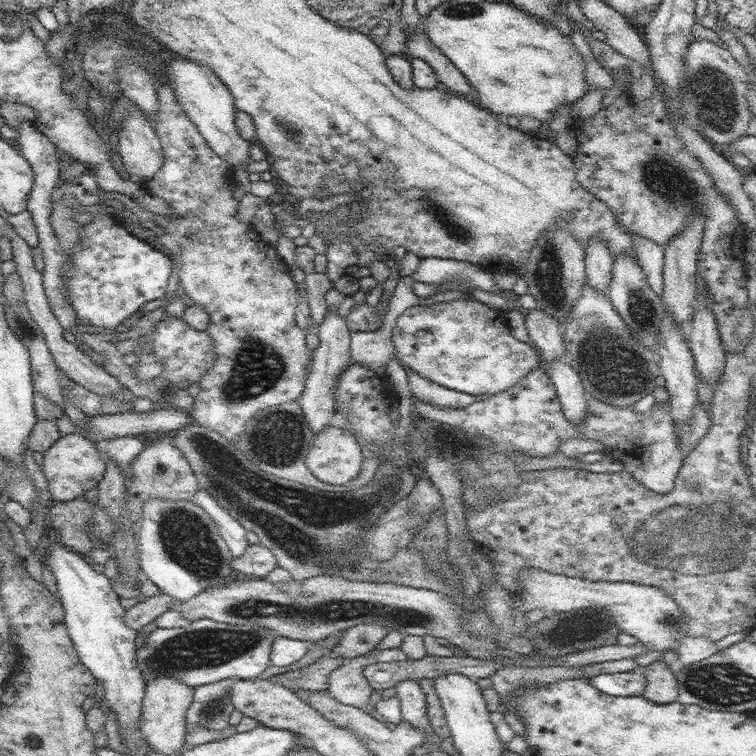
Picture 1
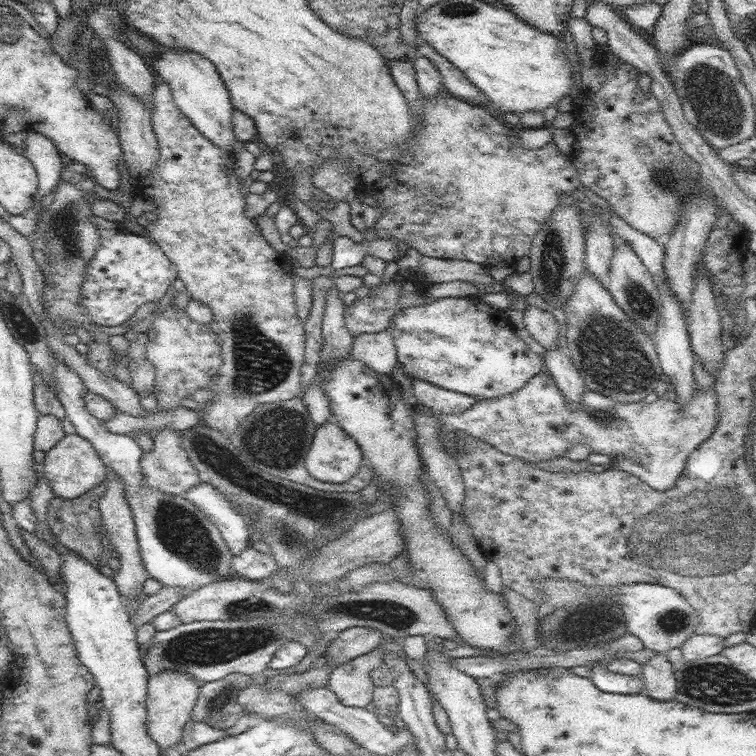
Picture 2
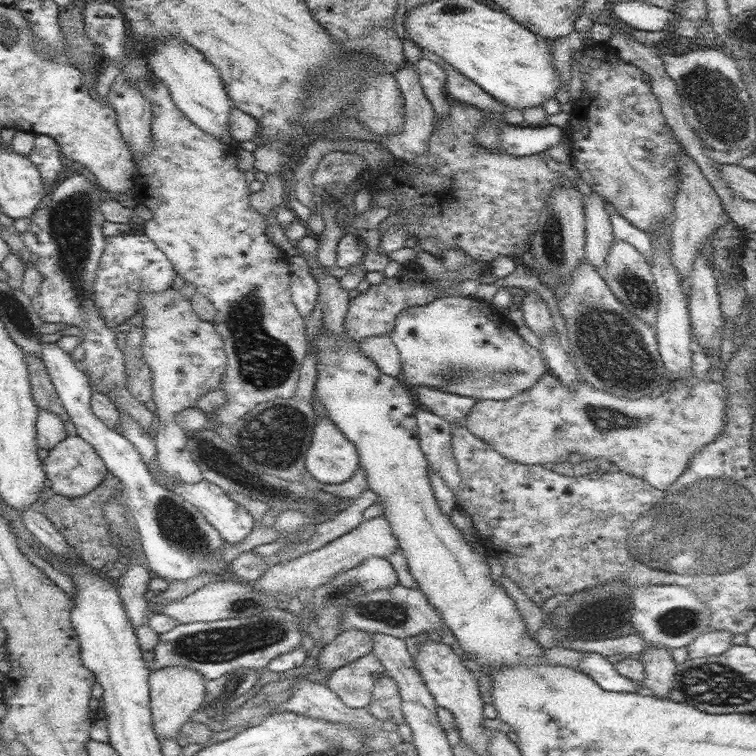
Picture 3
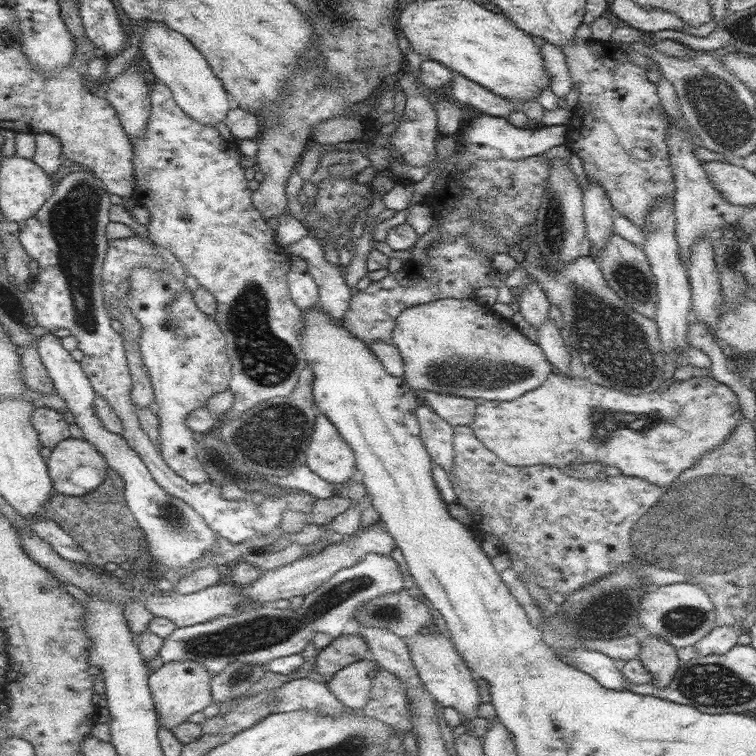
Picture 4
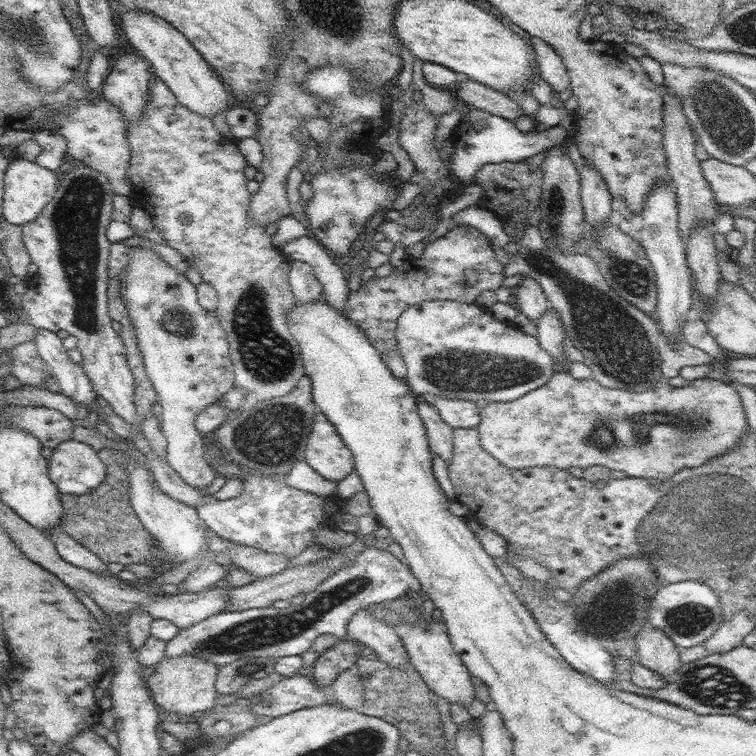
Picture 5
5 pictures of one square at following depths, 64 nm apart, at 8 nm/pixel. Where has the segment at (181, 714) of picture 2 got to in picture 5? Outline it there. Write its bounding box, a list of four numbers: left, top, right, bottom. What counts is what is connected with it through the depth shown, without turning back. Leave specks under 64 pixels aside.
[147,654,219,716]

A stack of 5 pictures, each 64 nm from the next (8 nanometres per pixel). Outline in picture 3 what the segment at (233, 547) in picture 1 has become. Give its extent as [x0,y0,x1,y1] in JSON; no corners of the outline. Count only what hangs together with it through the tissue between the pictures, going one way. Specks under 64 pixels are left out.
[164,480,254,546]

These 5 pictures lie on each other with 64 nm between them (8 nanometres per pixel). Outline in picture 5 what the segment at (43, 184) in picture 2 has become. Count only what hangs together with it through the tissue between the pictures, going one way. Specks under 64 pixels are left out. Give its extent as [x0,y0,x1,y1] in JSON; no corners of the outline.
[34,128,67,172]

